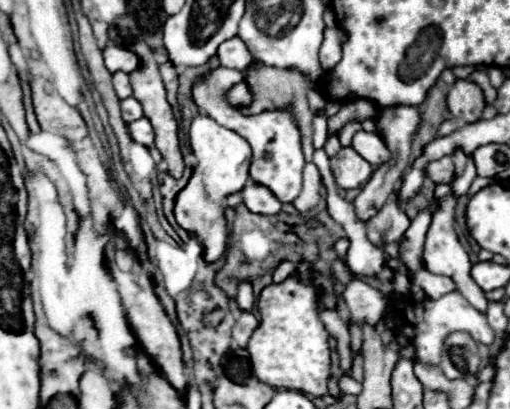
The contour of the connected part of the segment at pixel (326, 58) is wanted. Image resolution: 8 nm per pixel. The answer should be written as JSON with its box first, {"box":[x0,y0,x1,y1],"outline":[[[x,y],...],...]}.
{"box":[319,27,341,71],"outline":[[[327,27],[325,39],[319,51],[319,61],[323,65],[323,71],[331,71],[341,61],[341,41],[335,27]]]}

